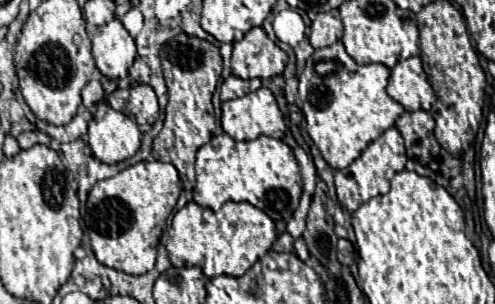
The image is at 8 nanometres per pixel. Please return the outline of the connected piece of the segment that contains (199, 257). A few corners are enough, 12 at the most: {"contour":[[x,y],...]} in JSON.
{"contour":[[249,202],[175,212],[175,268],[243,276],[275,242]]}

